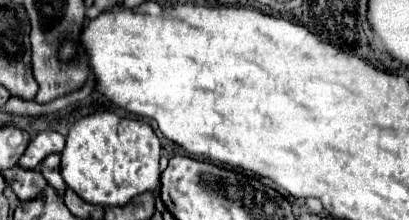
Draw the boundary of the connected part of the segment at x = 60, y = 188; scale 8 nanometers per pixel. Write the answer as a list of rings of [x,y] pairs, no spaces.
[[[52,153],[50,157],[46,157],[40,165],[40,171],[44,175],[44,179],[58,191],[60,197],[64,197],[64,191],[66,191],[66,183],[64,179],[60,177],[60,153]]]

